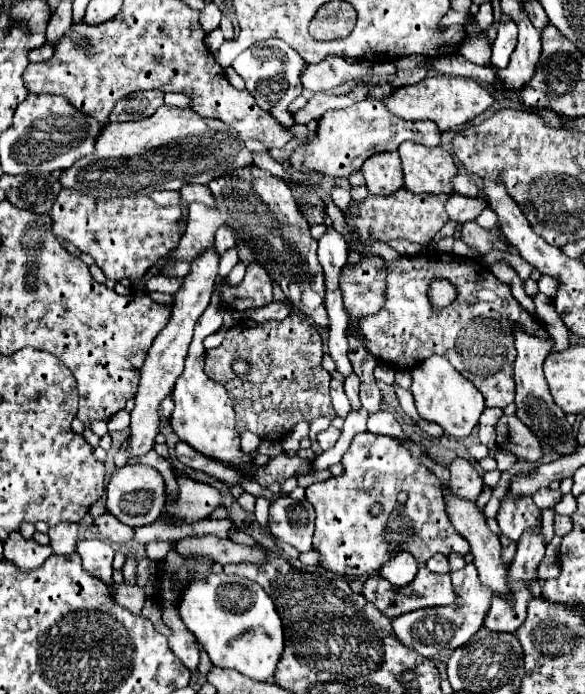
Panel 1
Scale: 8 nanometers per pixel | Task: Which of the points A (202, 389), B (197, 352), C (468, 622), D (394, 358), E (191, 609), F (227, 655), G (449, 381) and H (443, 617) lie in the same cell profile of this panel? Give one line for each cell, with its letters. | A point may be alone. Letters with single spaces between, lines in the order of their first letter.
A B
C H
D
E F
G

